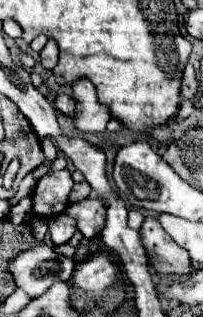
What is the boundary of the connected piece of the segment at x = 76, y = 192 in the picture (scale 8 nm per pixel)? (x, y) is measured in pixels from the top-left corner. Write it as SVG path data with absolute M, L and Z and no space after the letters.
M76 183L70 191L70 203L80 203L80 201L88 199L90 191L92 191L92 187L88 183Z

